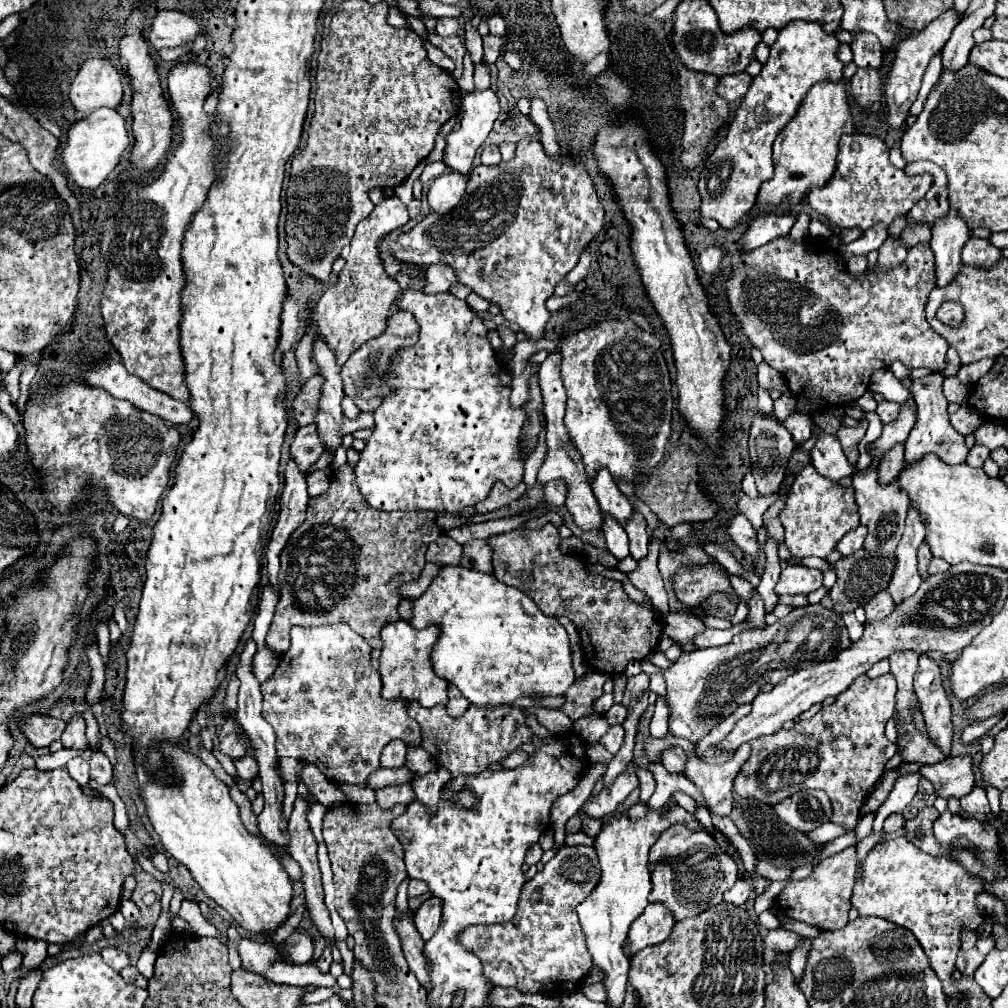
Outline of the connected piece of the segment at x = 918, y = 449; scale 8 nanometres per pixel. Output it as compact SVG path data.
M929 374L925 378L913 380L913 384L911 384L911 394L917 402L917 422L905 442L905 460L919 460L919 456L933 452L939 458L947 460L949 464L965 462L965 456L969 450L965 446L965 438L959 432L955 432L955 428L951 428L951 422L947 416L949 402L945 400L945 396L941 392L941 382L943 382L941 374Z

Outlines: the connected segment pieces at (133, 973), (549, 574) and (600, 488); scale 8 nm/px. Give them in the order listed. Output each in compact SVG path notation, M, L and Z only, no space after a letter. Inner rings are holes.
M127 966L127 968L121 972L121 976L123 976L123 980L127 980L127 982L131 982L131 984L135 984L135 986L141 986L141 988L147 986L147 980L137 972L135 966Z
M547 522L539 530L511 530L489 538L489 544L493 548L493 570L495 570L493 576L499 582L505 582L507 586L515 586L527 596L531 596L545 616L567 616L575 624L581 636L581 648L587 666L597 672L621 674L631 660L643 660L645 656L653 654L659 644L661 628L663 628L659 614L653 608L643 608L633 600L629 600L619 580L587 574L585 558L579 554L563 554L559 550L559 542L561 538L551 522Z
M597 472L595 484L591 484L591 486L593 486L595 498L597 498L601 510L607 512L621 526L625 526L629 522L629 518L633 516L633 508L631 508L627 496L621 494L617 484L611 480L611 474L609 472Z

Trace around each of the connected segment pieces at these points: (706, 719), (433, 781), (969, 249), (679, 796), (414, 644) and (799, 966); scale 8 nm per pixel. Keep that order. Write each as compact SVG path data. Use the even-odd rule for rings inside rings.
M793 608L783 620L777 620L771 626L741 630L725 646L683 652L681 658L665 670L653 666L651 662L641 662L645 674L661 674L667 682L667 704L671 708L669 732L697 744L707 736L709 730L731 716L737 706L753 702L755 694L769 684L769 674L775 670L775 634L779 628L797 622L803 614L805 608Z
M437 766L429 774L425 774L413 782L413 792L415 792L417 800L421 800L431 812L435 812L437 804L439 804L439 792L447 780L449 780L449 772Z
M969 238L963 252L961 252L963 264L965 266L981 266L981 268L991 268L999 262L1001 250L995 248L989 240L981 238Z
M675 792L673 796L675 796L675 800L677 800L679 806L687 808L687 812L689 812L691 816L695 816L695 808L697 808L697 804L695 804L695 800L693 800L691 796L687 796L687 794L683 794L683 792Z
M395 620L383 626L381 638L383 650L379 658L379 674L383 678L383 698L419 700L419 704L425 708L431 708L435 704L447 704L447 680L439 678L433 672L431 664L431 652L439 640L439 626L427 626L423 630L417 630L407 620Z
M803 940L803 944L799 944L799 948L795 950L795 954L789 956L789 968L791 968L791 972L795 972L797 980L803 978L803 968L805 968L809 946L811 946L811 940Z

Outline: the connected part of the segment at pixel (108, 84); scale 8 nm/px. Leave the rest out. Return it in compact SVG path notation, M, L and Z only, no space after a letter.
M101 58L85 60L69 90L69 100L81 118L101 106L117 108L121 98L121 76L111 62Z

